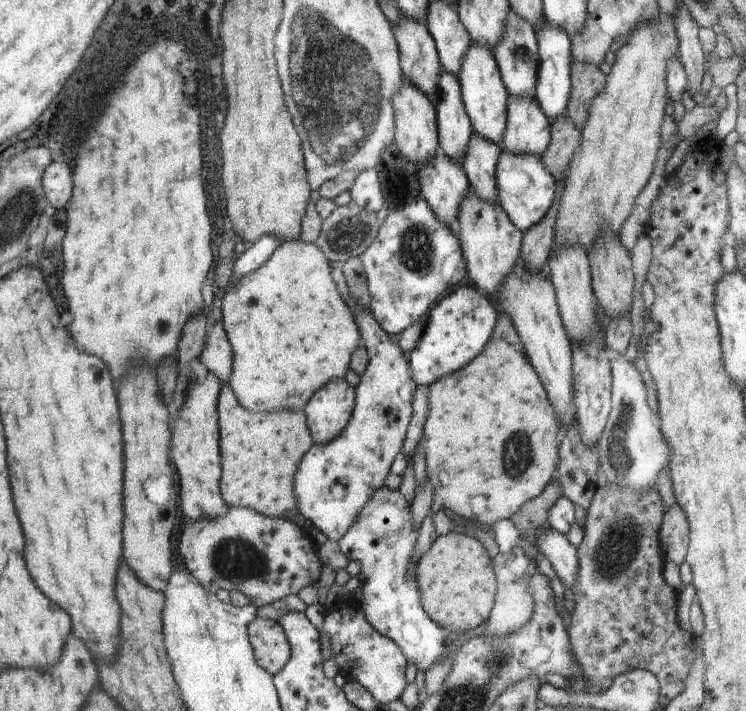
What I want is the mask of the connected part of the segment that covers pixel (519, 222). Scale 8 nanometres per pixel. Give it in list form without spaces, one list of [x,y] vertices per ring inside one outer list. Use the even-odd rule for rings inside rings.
[[[502,149],[499,167],[496,168],[496,182],[499,189],[499,204],[524,234],[528,232],[528,228],[534,228],[536,224],[540,224],[540,220],[544,219],[556,200],[558,182],[538,156],[510,154]]]

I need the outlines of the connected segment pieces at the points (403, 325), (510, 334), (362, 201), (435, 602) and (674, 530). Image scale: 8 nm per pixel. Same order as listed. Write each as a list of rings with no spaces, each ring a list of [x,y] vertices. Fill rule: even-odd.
[[[422,197],[400,208],[381,223],[378,235],[359,260],[362,262],[372,315],[388,334],[401,334],[466,276],[466,259],[456,236],[440,221]]]
[[[499,306],[499,322],[484,351],[467,367],[436,380],[429,387],[429,412],[419,444],[424,450],[428,482],[434,488],[432,510],[448,508],[457,516],[492,527],[498,520],[511,519],[525,503],[547,489],[558,470],[556,436],[561,428],[546,392],[514,322]],[[476,496],[486,498],[480,514],[474,514],[472,506],[476,504]]]
[[[376,169],[362,171],[349,191],[352,201],[363,210],[378,213],[384,205],[379,173]]]
[[[451,531],[438,535],[418,562],[415,577],[418,578],[420,600],[431,620],[447,630],[448,634],[478,628],[486,622],[490,610],[494,608],[496,578],[485,547],[472,536]]]
[[[678,504],[668,508],[660,531],[660,541],[664,544],[664,556],[680,567],[684,564],[688,547],[688,520]]]

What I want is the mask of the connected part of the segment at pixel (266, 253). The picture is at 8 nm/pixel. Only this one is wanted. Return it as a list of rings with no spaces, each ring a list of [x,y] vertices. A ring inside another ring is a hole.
[[[265,235],[263,238],[253,242],[252,246],[238,255],[234,264],[234,275],[248,275],[259,270],[275,252],[275,248],[281,246],[278,239],[271,235]]]

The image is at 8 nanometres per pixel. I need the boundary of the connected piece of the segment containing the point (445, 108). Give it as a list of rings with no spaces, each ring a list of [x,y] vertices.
[[[445,70],[434,104],[438,109],[441,154],[462,165],[475,131],[464,108],[462,85],[459,82],[459,78]]]

